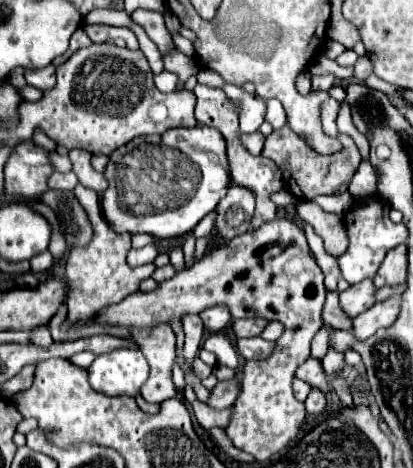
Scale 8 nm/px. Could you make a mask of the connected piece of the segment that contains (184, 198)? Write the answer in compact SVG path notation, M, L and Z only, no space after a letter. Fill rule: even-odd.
M196 124L194 128L168 130L158 136L140 136L110 154L104 178L108 180L108 188L100 194L100 206L104 200L102 212L112 230L118 230L118 234L146 232L158 240L178 238L192 232L192 228L216 208L218 200L226 196L230 184L226 142L216 128L202 124Z

